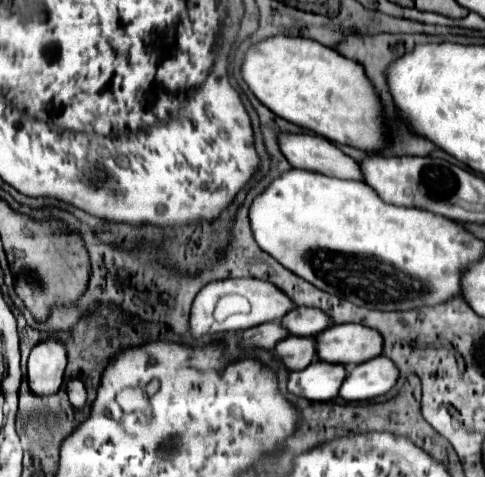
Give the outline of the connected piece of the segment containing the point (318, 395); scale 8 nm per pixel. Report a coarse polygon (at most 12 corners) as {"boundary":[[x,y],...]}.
{"boundary":[[316,360],[290,374],[288,390],[324,402],[338,396],[344,364]]}

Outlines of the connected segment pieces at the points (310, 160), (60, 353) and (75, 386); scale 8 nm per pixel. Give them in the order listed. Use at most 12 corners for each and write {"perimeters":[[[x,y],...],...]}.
{"perimeters":[[[280,134],[294,168],[364,180],[360,164],[318,134]],[[58,338],[36,344],[28,384],[54,394],[64,382],[66,346]],[[78,378],[66,382],[72,406],[86,404],[86,390]]]}

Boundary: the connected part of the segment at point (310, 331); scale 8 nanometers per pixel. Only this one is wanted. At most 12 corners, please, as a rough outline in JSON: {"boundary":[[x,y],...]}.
{"boundary":[[298,306],[282,324],[296,336],[316,336],[332,326],[320,308]]}

